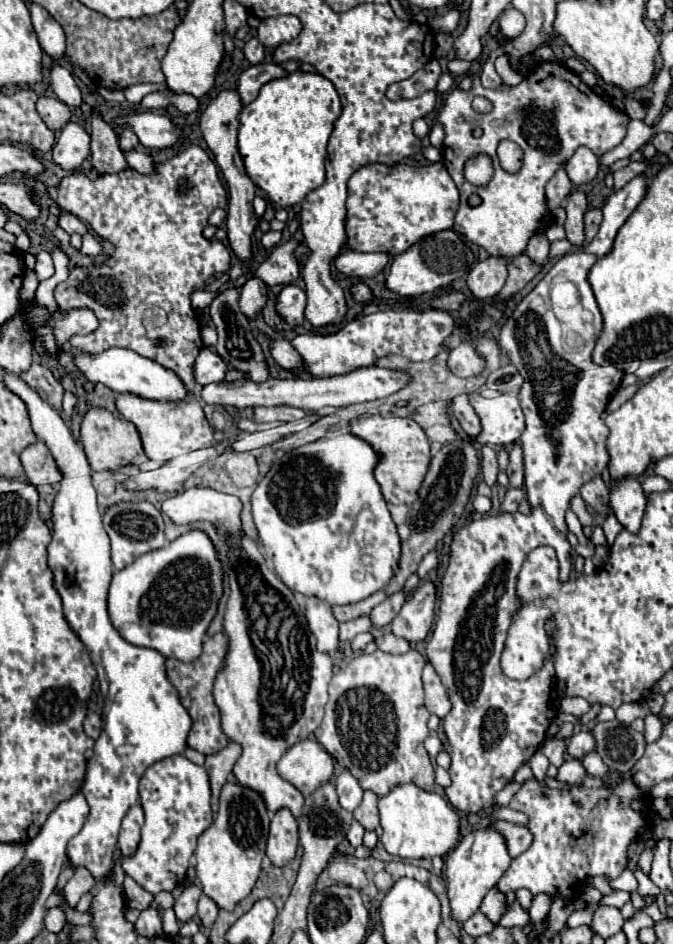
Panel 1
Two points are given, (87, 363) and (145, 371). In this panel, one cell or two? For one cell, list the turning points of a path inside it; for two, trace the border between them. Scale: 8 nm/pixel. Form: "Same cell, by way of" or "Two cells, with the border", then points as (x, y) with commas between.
Same cell, by way of (116, 364)

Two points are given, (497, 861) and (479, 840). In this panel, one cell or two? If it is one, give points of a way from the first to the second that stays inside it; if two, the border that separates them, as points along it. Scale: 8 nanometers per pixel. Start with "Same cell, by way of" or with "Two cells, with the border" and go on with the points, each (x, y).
Same cell, by way of (492, 848)

